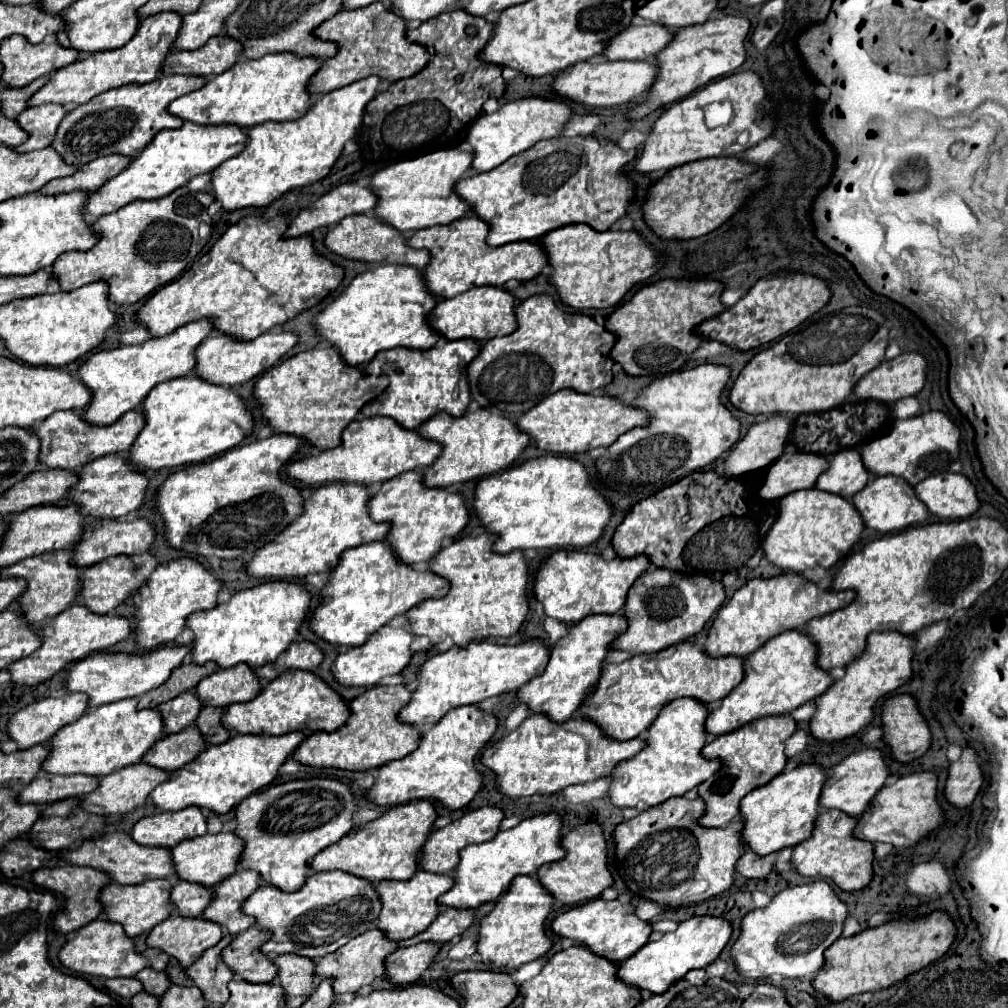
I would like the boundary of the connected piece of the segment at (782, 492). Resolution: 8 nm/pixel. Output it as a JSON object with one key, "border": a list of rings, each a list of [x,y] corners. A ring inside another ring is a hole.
{"border":[[[792,445],[768,469],[760,497],[782,499],[788,493],[814,487],[816,479],[826,467],[828,457],[820,457],[818,453],[800,453],[796,445]]]}

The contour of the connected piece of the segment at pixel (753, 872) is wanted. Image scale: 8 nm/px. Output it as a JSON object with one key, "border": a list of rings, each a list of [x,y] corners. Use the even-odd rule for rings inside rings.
{"border":[[[744,853],[736,863],[736,871],[748,879],[762,879],[774,869],[776,857],[778,853],[772,853],[768,857],[756,857],[754,853]]]}

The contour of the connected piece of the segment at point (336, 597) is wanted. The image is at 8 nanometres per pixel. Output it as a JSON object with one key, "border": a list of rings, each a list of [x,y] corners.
{"border":[[[388,541],[364,543],[342,553],[328,585],[322,589],[322,605],[314,611],[312,631],[322,639],[338,645],[362,645],[376,629],[386,625],[392,617],[410,611],[424,599],[444,597],[450,591],[450,581],[432,573],[418,571],[402,563]]]}

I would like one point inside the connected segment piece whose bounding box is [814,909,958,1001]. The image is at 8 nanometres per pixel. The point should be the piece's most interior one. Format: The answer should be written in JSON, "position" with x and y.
{"position":[877,957]}

